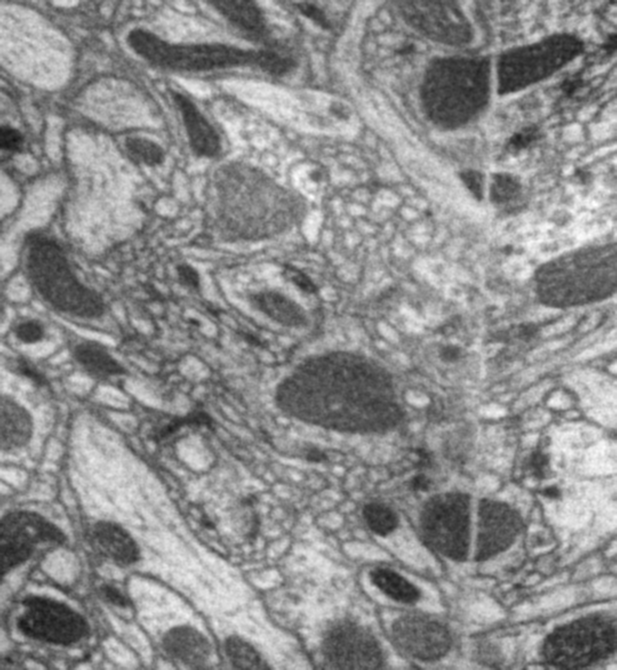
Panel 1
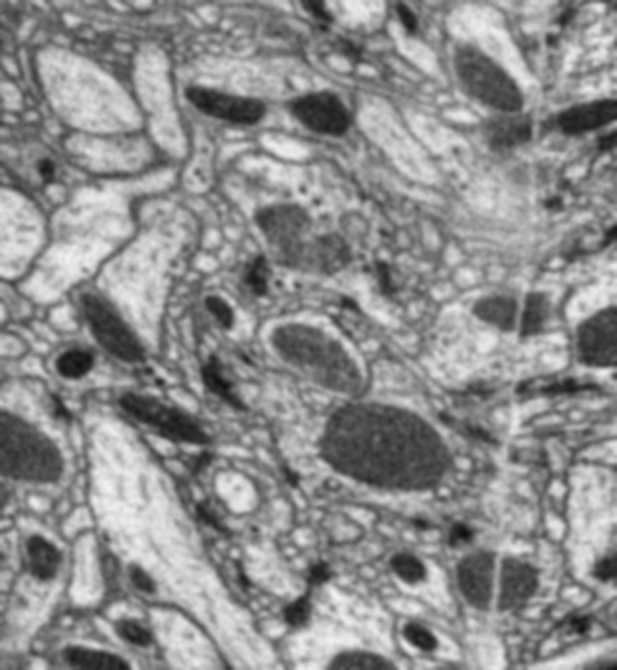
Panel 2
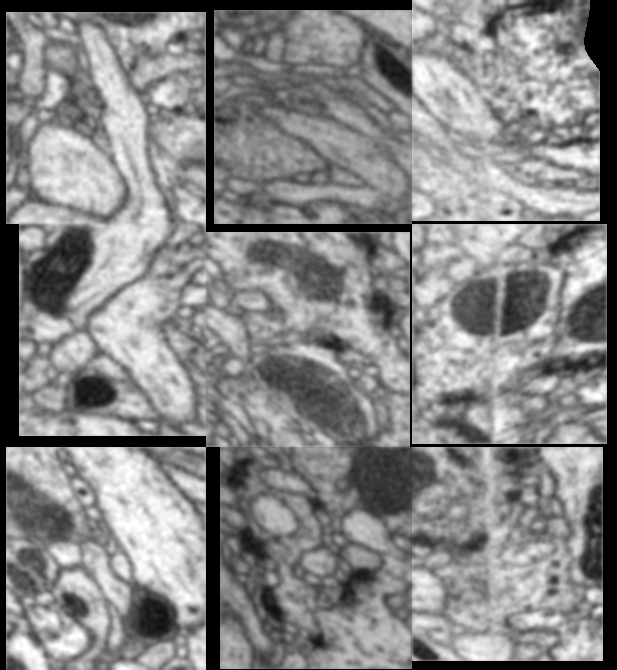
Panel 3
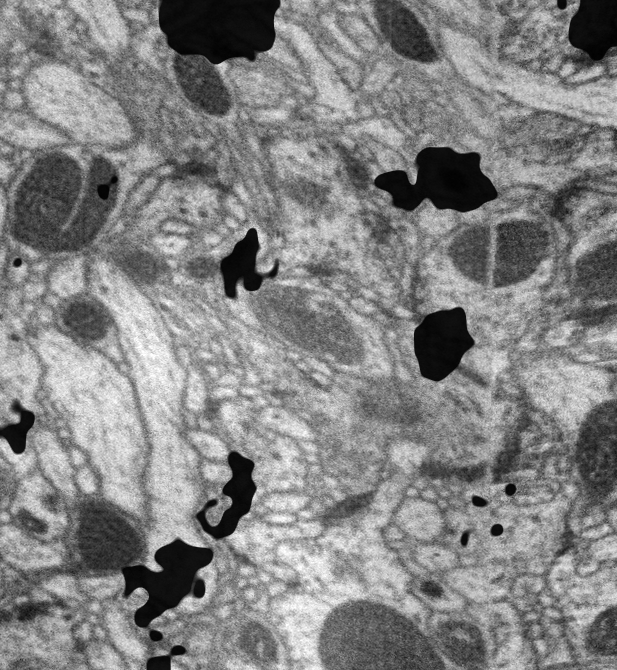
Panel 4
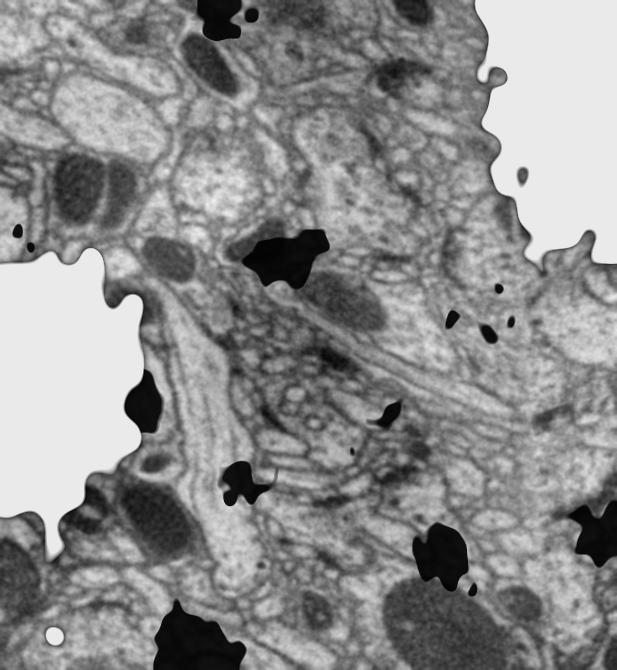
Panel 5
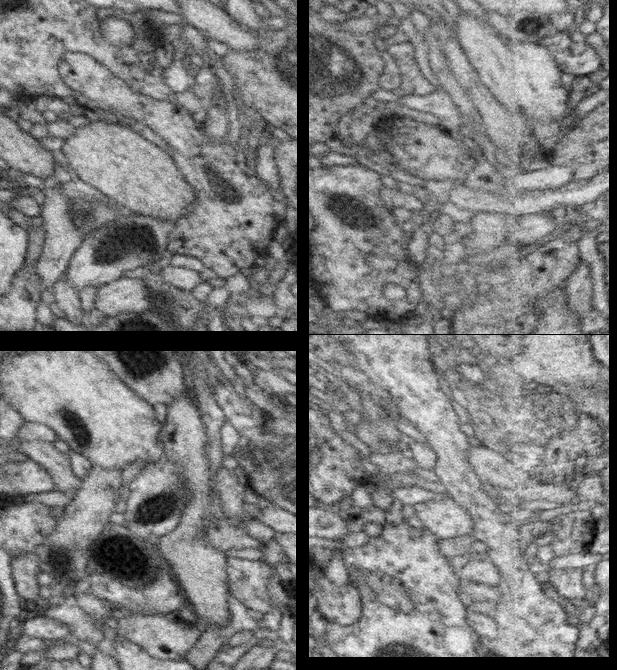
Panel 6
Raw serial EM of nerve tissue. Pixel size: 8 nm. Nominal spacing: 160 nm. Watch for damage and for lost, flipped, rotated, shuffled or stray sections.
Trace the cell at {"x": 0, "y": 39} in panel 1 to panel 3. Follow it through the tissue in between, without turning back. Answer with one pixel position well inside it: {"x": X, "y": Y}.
{"x": 63, "y": 167}

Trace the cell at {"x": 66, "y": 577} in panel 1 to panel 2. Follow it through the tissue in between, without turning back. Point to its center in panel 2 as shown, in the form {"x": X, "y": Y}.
{"x": 86, "y": 590}

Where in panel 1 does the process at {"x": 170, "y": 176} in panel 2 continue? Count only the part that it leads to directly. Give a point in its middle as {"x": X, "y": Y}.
{"x": 42, "y": 196}

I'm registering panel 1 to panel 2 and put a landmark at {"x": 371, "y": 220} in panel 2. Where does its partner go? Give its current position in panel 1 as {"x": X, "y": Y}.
{"x": 333, "y": 169}

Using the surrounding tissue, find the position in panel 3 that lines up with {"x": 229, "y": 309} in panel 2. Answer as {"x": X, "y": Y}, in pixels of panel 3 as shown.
{"x": 208, "y": 348}

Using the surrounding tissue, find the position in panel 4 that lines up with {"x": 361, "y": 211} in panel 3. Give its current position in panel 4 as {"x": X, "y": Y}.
{"x": 341, "y": 141}

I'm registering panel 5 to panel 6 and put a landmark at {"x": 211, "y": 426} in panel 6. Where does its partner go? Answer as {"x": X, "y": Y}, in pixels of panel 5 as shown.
{"x": 227, "y": 360}

